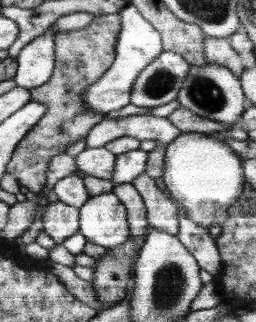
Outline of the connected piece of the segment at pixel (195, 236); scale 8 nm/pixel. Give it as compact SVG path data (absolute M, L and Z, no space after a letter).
M182 207L179 208L181 217L181 228L177 237L190 250L198 260L198 264L214 277L219 275L223 268L221 253L219 253L215 240L211 238L208 230L195 224L189 217L186 217Z

